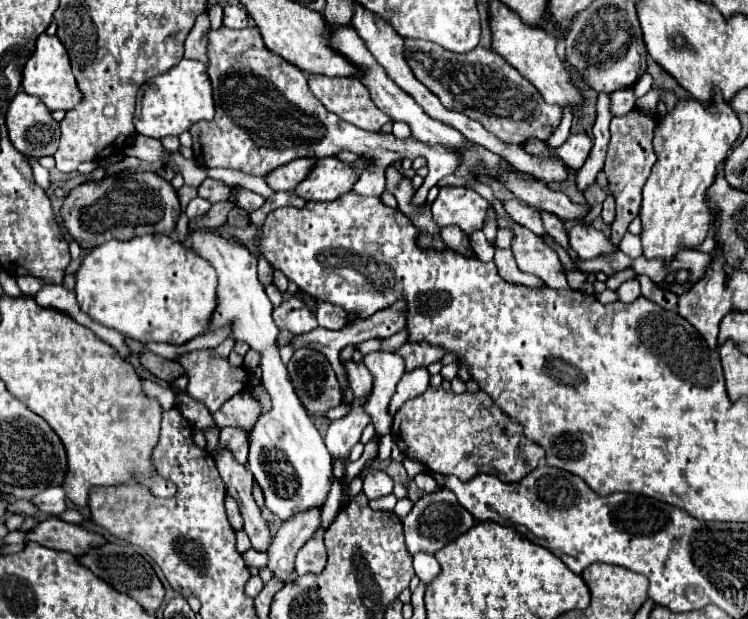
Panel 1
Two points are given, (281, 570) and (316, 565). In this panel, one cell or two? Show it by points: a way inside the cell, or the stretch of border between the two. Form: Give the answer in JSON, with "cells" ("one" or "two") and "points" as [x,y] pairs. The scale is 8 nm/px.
{"cells":"two","points":[[295,570],[296,554],[308,540],[311,540],[316,535],[320,527]]}

